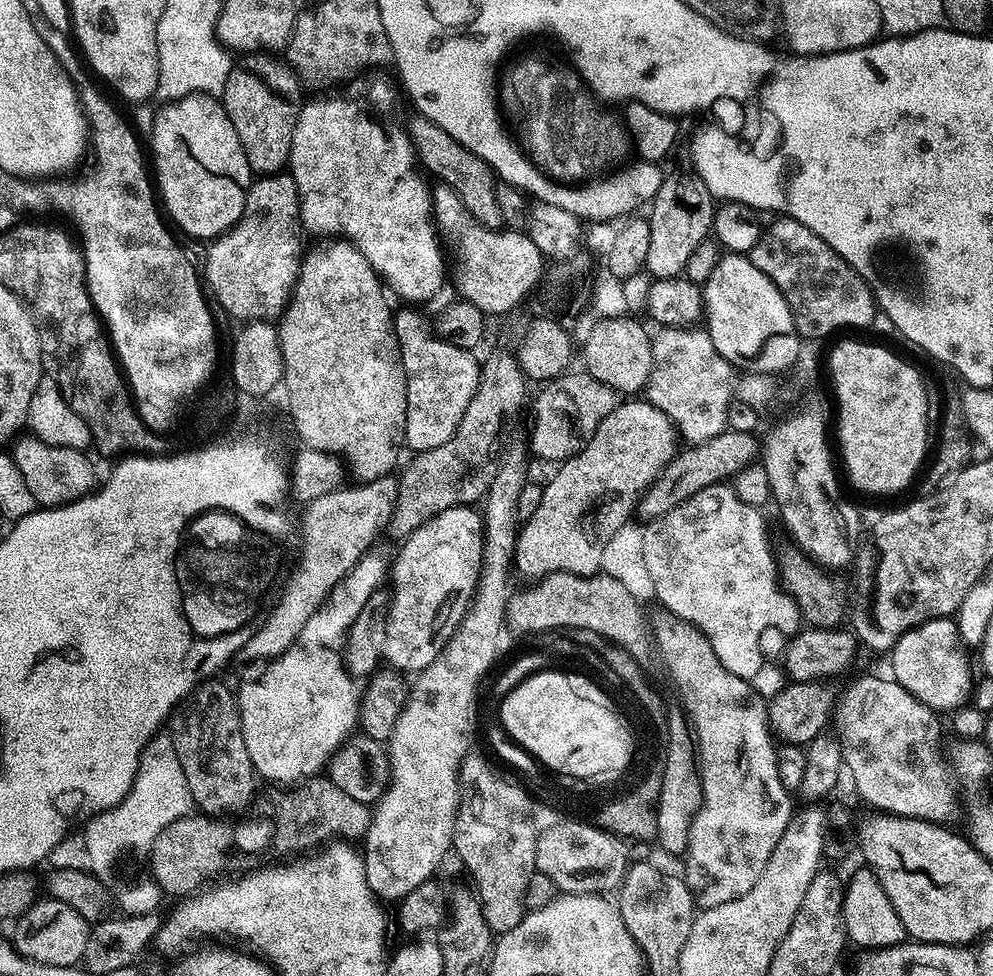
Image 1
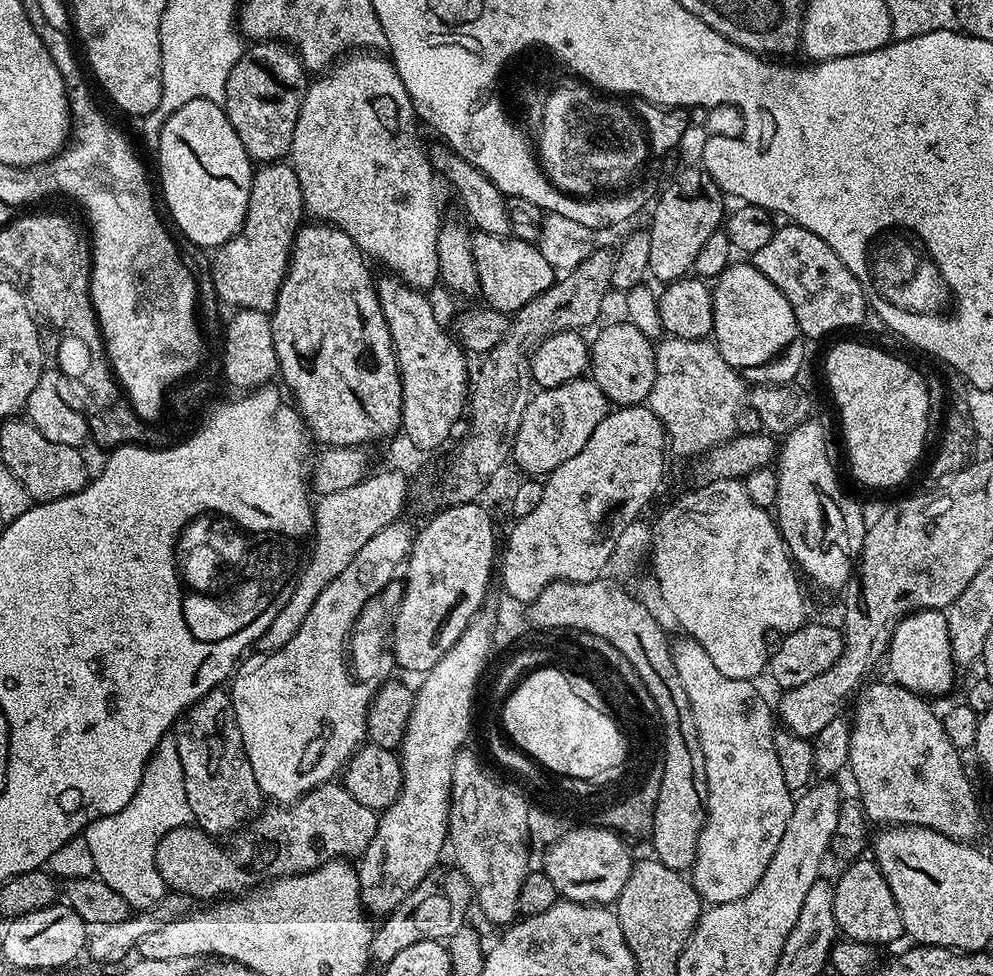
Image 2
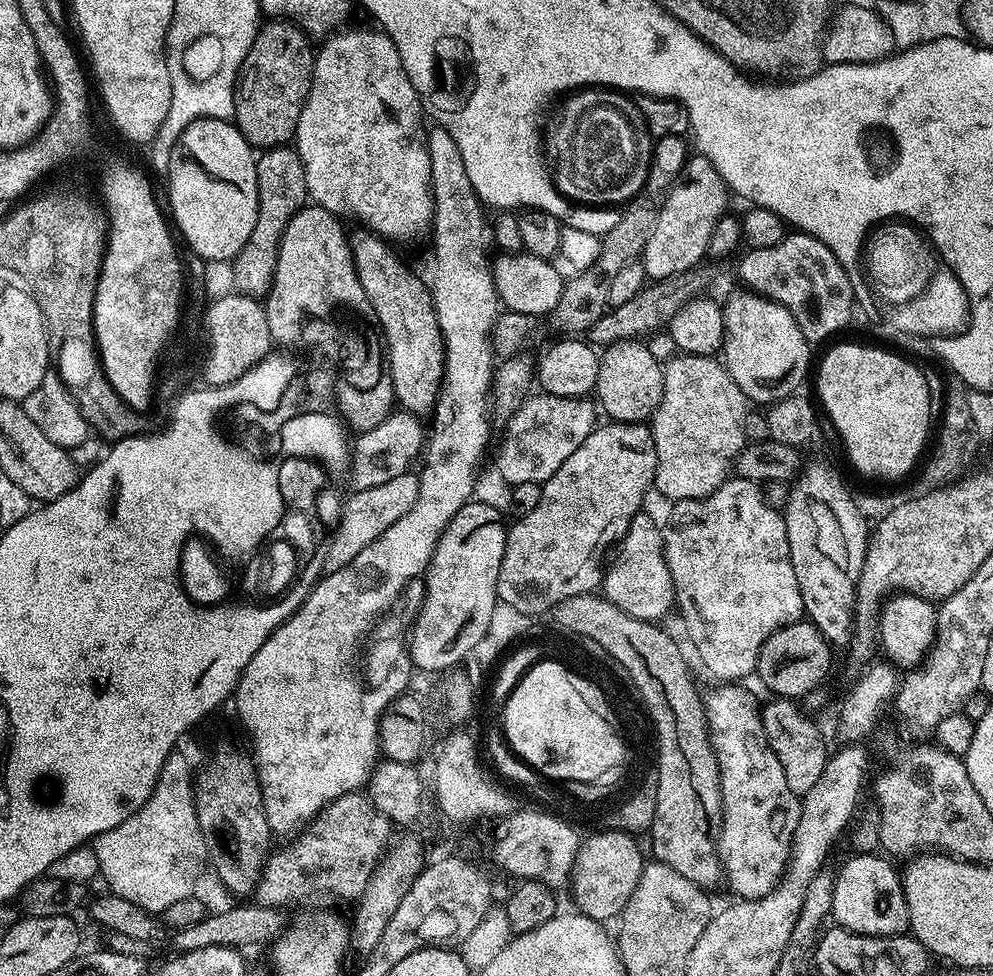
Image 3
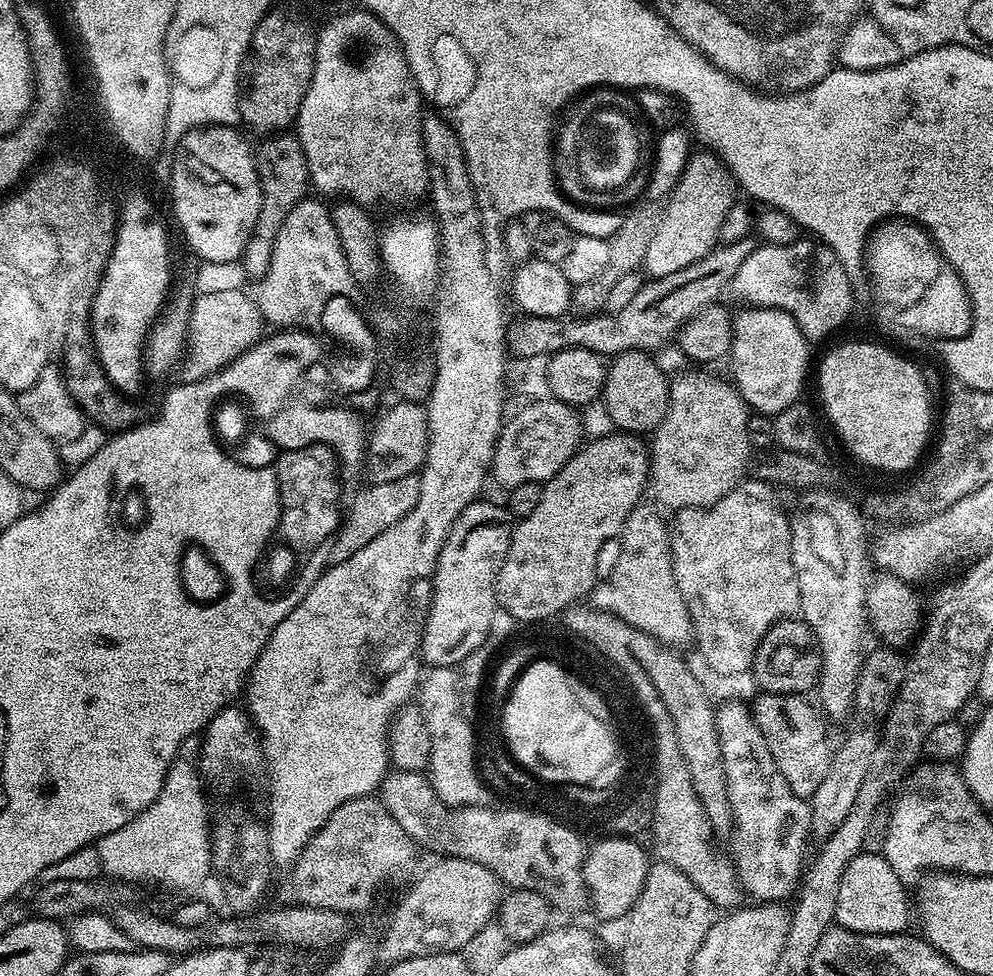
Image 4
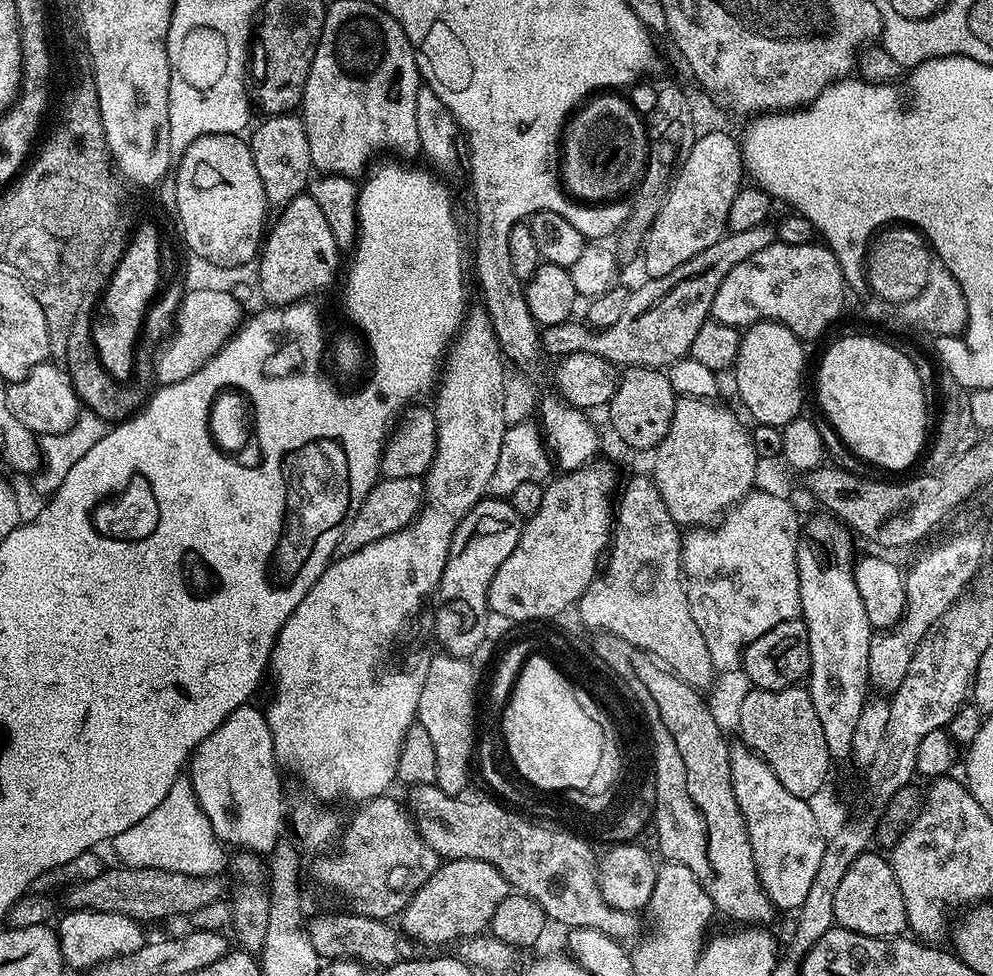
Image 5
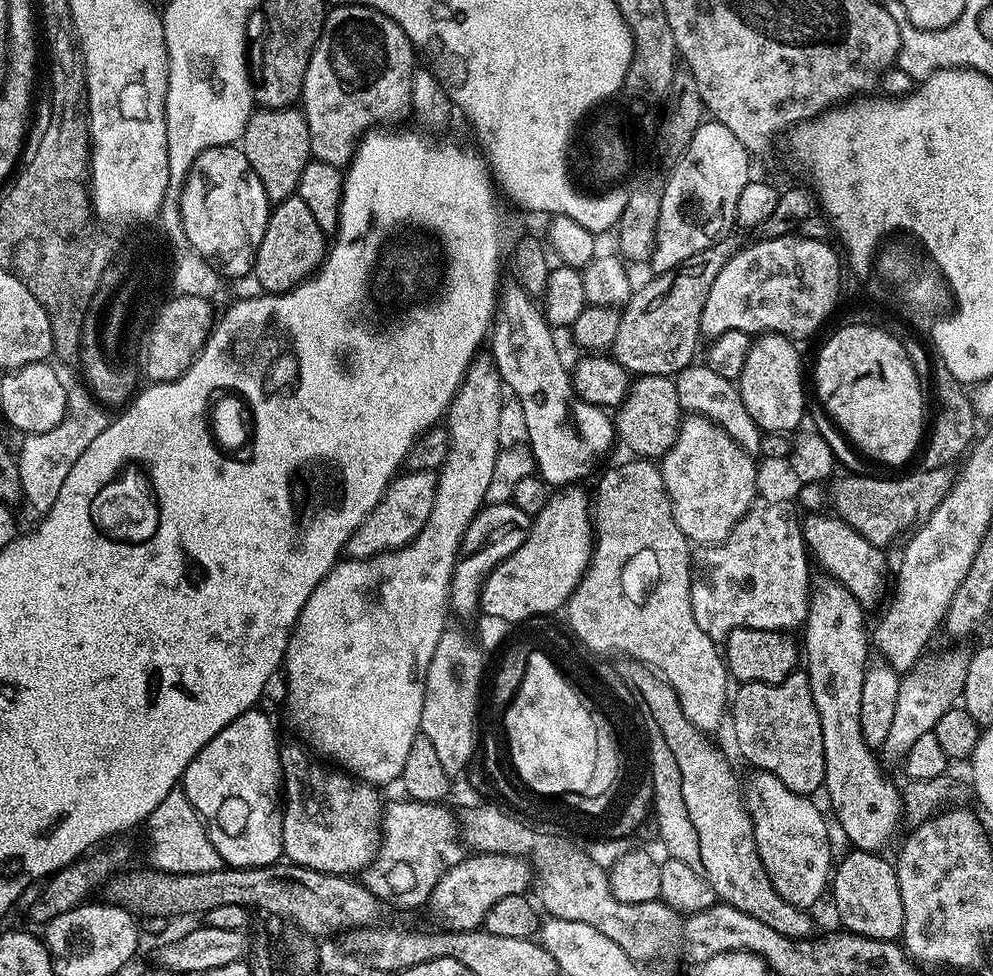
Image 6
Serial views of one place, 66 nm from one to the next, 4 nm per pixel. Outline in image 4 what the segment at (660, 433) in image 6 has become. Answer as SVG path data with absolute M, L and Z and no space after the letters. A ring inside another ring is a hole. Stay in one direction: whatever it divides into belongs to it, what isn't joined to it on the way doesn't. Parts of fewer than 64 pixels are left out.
M619 352L611 357L604 383L602 405L621 432L629 434L655 433L668 409L669 377L659 363L646 352Z

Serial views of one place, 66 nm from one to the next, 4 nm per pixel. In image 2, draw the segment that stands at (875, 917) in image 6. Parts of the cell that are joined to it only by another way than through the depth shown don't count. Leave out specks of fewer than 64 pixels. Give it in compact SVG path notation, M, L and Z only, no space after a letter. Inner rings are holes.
M875 859L854 860L845 868L848 869L841 874L840 881L835 881L834 884L834 916L837 929L849 940L873 946L892 944L899 936L903 937L904 923L898 910L898 902L894 894L890 894L890 886L886 886L886 878L882 878L882 870Z

